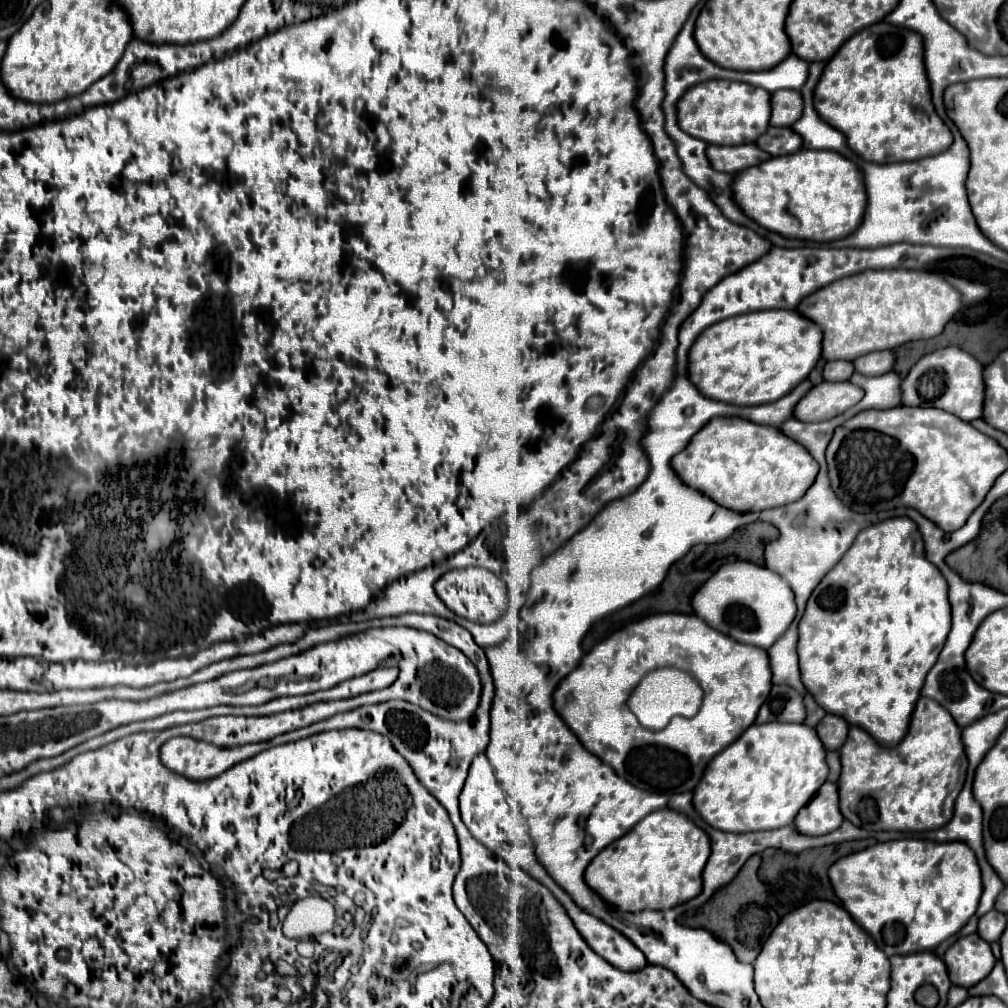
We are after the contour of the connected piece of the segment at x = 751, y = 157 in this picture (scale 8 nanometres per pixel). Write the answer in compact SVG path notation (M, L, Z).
M756 143L740 147L708 147L706 155L716 171L724 171L730 175L738 175L740 171L760 165L762 161L768 161L772 157Z

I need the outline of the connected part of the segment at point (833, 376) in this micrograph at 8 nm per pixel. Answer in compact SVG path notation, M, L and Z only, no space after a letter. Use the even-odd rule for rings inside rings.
M828 361L824 367L826 381L848 381L854 373L852 361Z

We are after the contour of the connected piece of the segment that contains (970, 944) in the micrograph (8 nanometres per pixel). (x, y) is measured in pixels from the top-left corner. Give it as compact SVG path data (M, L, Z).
M978 933L958 939L944 955L948 975L954 985L972 987L982 981L994 967L996 959L990 951L990 943Z

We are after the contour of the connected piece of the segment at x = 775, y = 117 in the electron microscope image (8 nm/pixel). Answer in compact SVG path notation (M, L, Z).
M776 91L772 93L772 119L774 127L792 127L802 117L802 95L800 91Z

